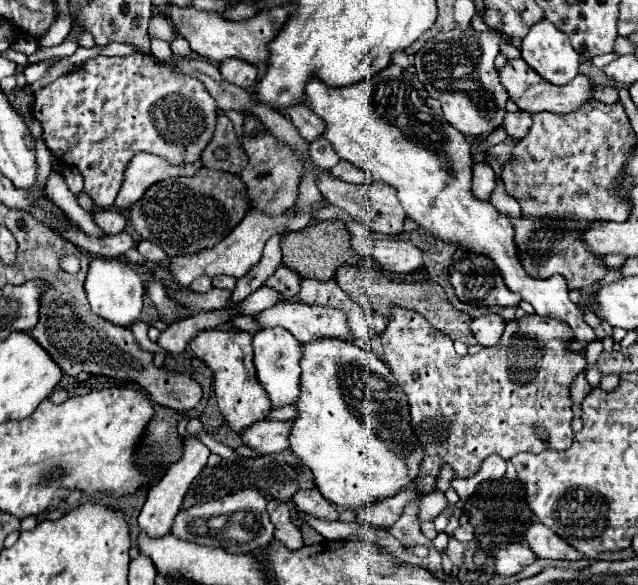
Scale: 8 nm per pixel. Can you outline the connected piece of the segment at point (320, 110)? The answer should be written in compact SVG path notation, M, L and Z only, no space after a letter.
M390 64L376 76L346 88L328 88L314 78L306 86L306 96L310 110L326 122L324 138L336 154L366 170L374 180L394 186L404 210L418 226L454 246L492 258L506 286L530 302L536 314L564 320L574 330L576 340L570 342L570 350L586 348L596 338L594 330L584 322L582 310L568 298L564 278L534 280L524 272L514 248L510 220L470 192L474 164L470 144L464 134L446 122L440 102L428 96L412 70Z

